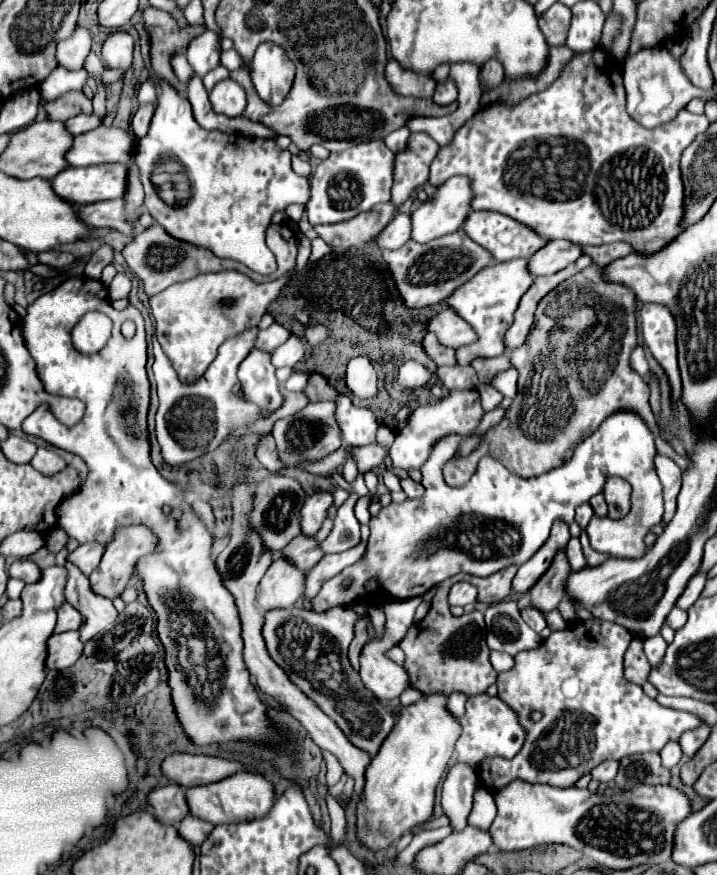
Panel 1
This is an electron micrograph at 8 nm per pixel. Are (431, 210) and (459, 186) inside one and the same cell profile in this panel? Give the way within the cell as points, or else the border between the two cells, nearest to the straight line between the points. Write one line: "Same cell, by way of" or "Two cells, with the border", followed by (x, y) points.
Same cell, by way of (446, 199)

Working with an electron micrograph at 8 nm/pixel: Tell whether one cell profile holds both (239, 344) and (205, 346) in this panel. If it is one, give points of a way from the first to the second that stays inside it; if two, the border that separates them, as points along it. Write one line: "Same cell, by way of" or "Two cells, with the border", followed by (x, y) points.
Two cells, with the border (192, 384), (196, 383), (204, 375), (210, 363), (214, 361), (220, 345), (226, 339), (242, 334), (242, 331), (257, 325)

